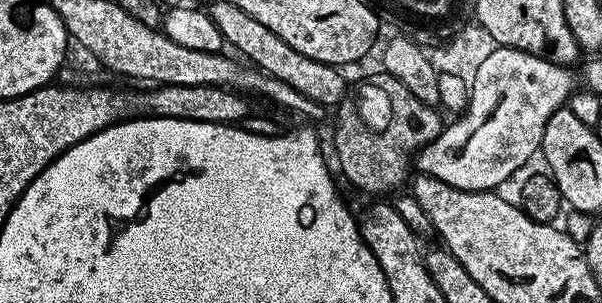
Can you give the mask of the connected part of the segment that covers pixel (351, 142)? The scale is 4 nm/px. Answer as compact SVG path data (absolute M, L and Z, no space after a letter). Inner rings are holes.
M377 70L354 88L352 85L351 96L354 100L346 98L336 109L337 133L333 144L337 147L337 164L342 174L361 192L393 194L404 189L416 152L441 133L442 113L434 105L415 98L399 78L384 70Z

